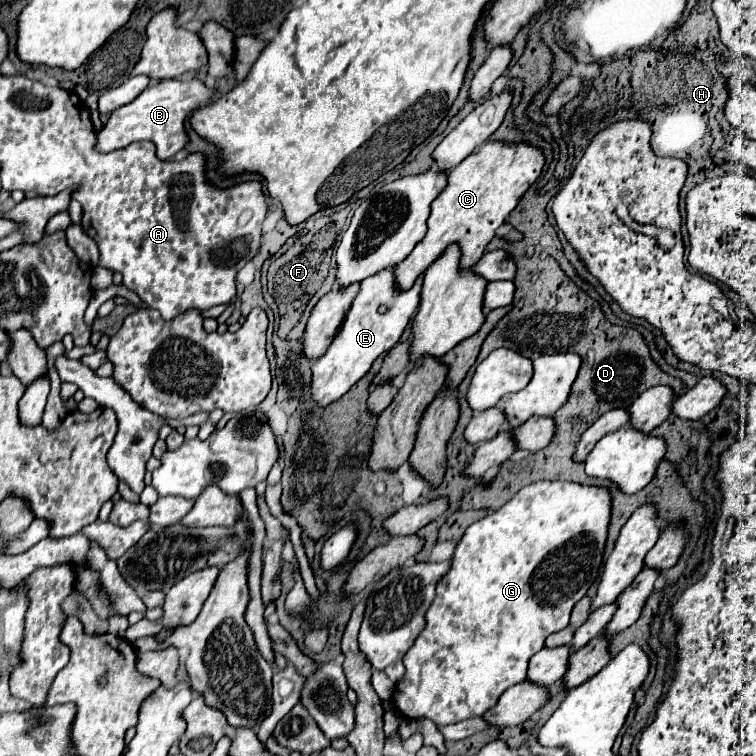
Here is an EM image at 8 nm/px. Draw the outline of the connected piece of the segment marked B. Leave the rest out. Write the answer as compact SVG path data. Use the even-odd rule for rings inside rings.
M197 78L189 80L189 82L161 80L159 84L145 88L133 102L117 108L109 116L107 124L97 132L95 150L113 152L113 150L125 148L127 144L137 142L137 140L151 140L157 146L157 156L161 160L169 160L179 150L183 150L183 146L189 142L189 134L187 134L187 126L185 126L189 116L199 106L205 106L207 102L211 102L215 98L215 94L217 94L217 88L207 86L205 80L197 80Z

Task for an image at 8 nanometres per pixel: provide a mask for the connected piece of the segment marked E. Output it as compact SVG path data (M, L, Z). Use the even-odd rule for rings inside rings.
M395 266L383 268L383 272L377 272L375 276L369 276L367 280L361 282L361 292L353 300L351 310L347 312L347 318L345 318L339 334L335 336L335 340L329 346L329 350L325 352L325 356L321 356L313 364L313 368L311 368L311 372L313 372L311 396L319 404L321 410L327 404L341 398L359 378L363 378L369 372L373 362L383 352L391 350L399 342L411 316L419 308L419 288L423 288L423 284L421 284L423 274L419 274L419 280L415 280L415 284L407 292L399 292L399 288L395 288L393 278L395 278ZM379 304L387 306L385 314L379 312Z

